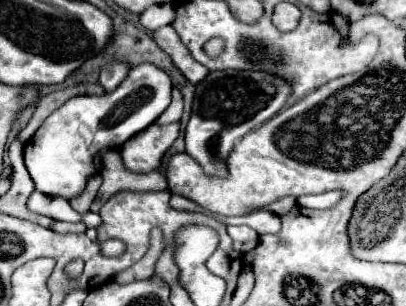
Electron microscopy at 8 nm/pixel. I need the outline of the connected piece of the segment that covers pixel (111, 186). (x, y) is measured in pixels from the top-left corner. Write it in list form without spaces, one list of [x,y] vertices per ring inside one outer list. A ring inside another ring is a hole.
[[[109,150],[103,156],[103,184],[99,188],[99,194],[95,202],[91,204],[93,212],[99,212],[99,208],[109,200],[113,194],[121,190],[135,190],[135,192],[147,192],[147,190],[169,190],[167,188],[167,176],[163,170],[155,168],[153,172],[129,172],[119,156],[117,150]]]

